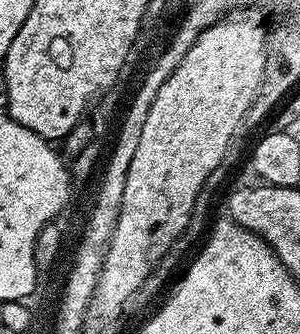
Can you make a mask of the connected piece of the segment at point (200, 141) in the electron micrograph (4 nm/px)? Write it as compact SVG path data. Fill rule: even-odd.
M222 18L216 24L212 24L204 34L195 42L195 46L191 46L191 50L187 50L187 54L183 58L183 62L179 62L179 66L171 74L171 78L167 78L167 82L163 82L163 86L159 86L159 94L155 94L155 102L151 102L150 113L147 114L147 122L143 122L143 134L139 134L139 146L135 146L135 158L131 158L131 166L127 170L127 186L123 186L123 202L119 210L119 218L115 222L115 230L109 239L109 245L105 247L105 261L101 267L99 274L99 282L93 291L91 301L92 307L97 308L97 312L101 318L113 318L118 315L116 313L124 306L125 303L134 299L134 293L151 274L153 267L163 258L168 248L181 234L184 228L191 221L192 208L195 206L196 195L207 181L208 175L223 162L224 152L231 148L235 137L229 133L229 88L233 88L233 102L231 102L231 110L241 110L243 106L250 108L248 98L254 94L254 89L258 88L259 80L263 78L265 68L265 56L267 46L265 46L265 32L253 20L229 20L230 18Z

